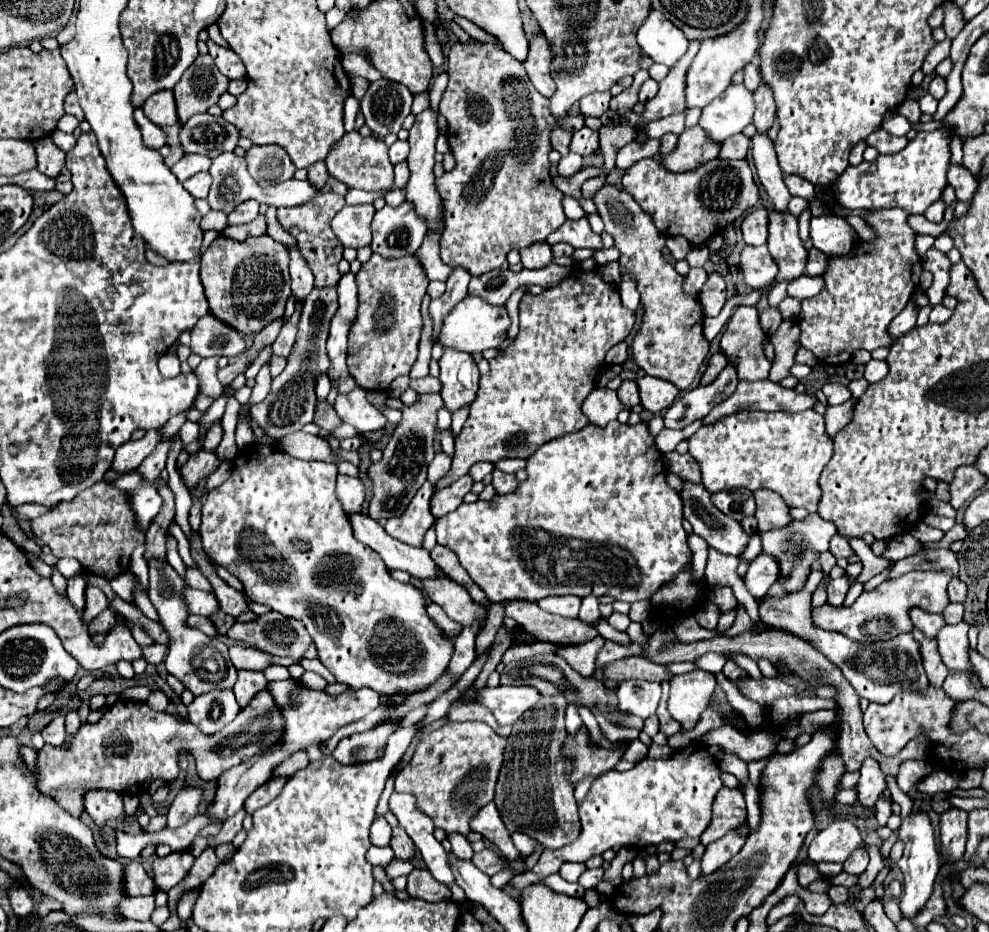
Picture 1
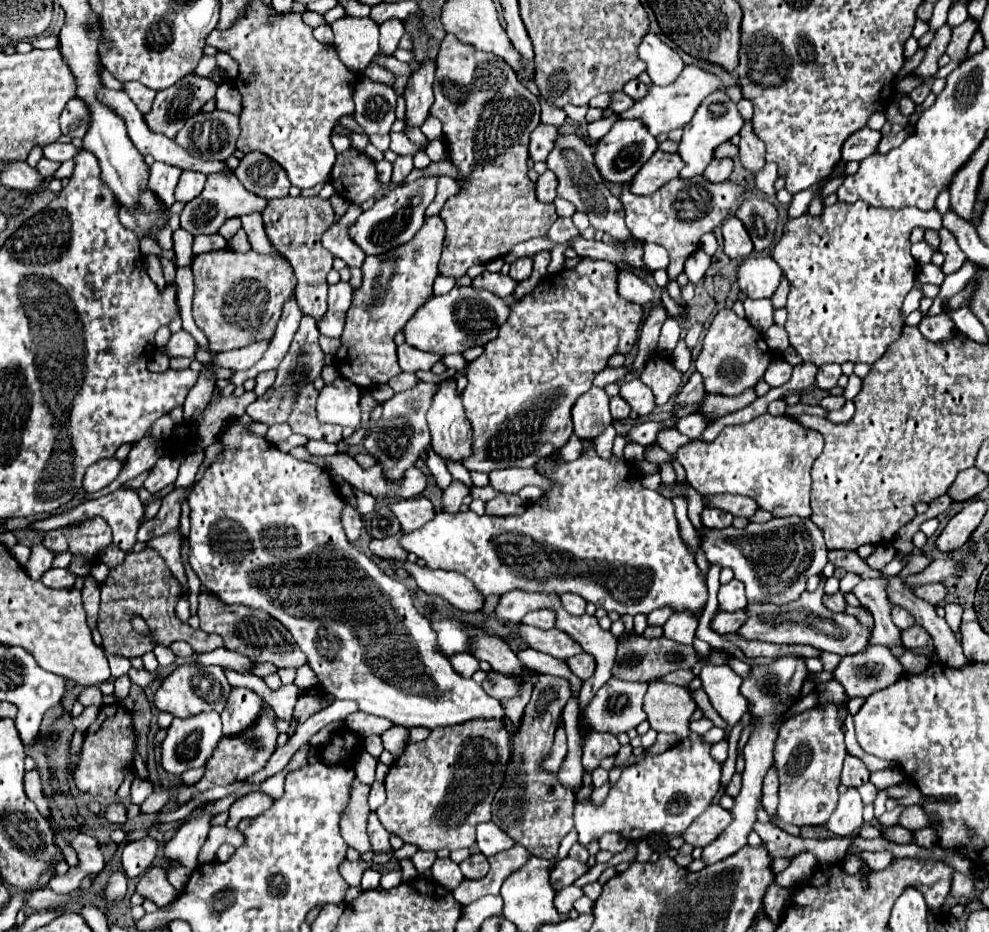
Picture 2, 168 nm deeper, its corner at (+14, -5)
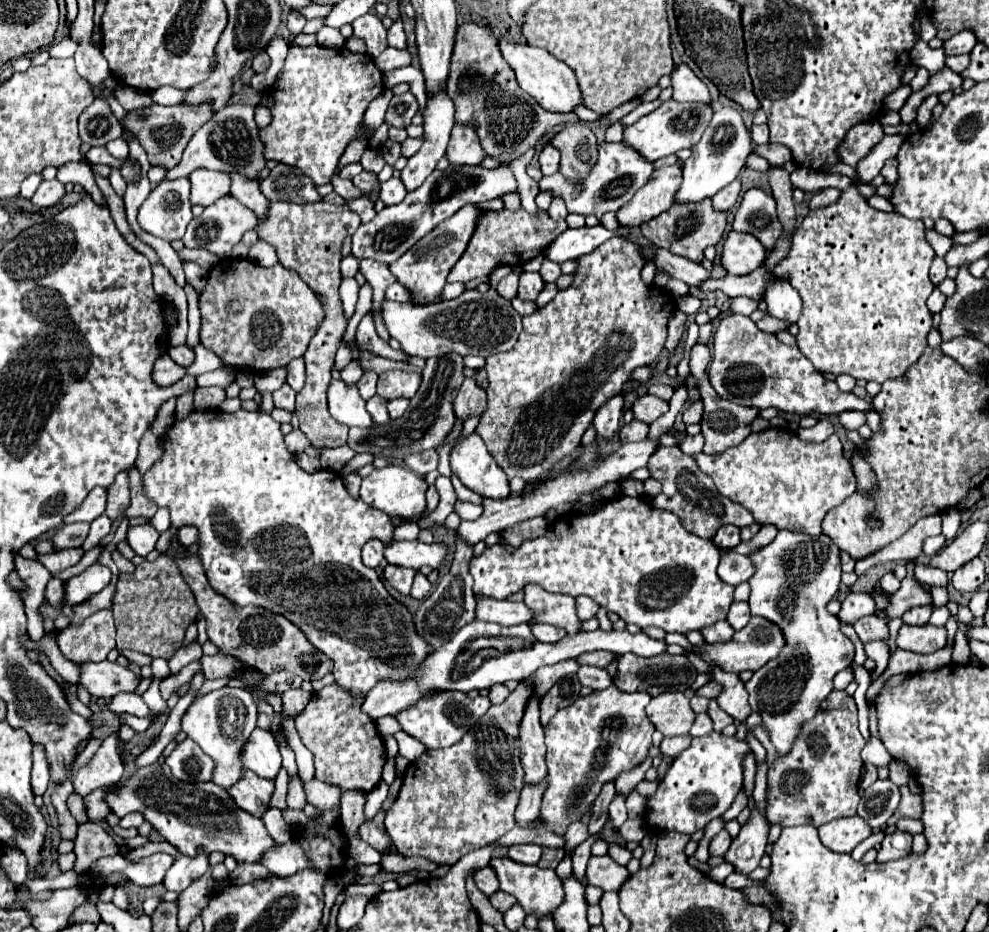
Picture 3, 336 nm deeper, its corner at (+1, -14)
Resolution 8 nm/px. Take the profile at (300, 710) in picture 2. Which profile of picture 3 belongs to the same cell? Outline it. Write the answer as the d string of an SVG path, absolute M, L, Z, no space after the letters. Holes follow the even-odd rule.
M336 683L314 691L310 703L298 715L296 729L302 743L312 751L316 765L316 779L342 787L342 791L354 789L368 793L380 783L382 767L386 761L386 749L378 735L376 723L362 713L362 699L352 697Z

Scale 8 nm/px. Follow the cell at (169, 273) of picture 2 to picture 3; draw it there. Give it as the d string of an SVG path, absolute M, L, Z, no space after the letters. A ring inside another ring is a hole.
M188 177L160 181L142 203L138 223L144 231L172 243L182 239L186 225L192 219L190 211L190 181Z

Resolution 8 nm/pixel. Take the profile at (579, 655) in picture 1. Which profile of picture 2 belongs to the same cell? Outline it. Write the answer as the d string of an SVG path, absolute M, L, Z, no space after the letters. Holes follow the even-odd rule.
M563 721L559 723L554 736L554 742L549 754L543 762L543 768L545 772L551 772L551 774L557 774L561 764L567 754L567 736Z

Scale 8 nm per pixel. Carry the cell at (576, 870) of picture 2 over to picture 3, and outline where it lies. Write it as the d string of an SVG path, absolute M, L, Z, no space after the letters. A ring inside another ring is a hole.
M608 855L604 857L590 857L588 867L586 867L586 885L600 887L602 891L618 891L622 883L630 877L626 867L620 867L614 863Z

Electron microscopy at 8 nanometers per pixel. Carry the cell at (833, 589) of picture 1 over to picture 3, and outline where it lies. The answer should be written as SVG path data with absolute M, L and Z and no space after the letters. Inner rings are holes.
M868 615L868 617L858 619L858 623L854 623L854 631L862 639L862 643L874 641L874 639L888 639L886 623L882 619L878 619L876 615Z

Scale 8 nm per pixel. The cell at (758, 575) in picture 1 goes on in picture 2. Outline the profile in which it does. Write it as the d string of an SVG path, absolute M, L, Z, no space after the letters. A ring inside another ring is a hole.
M731 580L729 584L725 584L725 586L719 588L717 602L719 602L719 608L721 608L723 612L743 610L743 608L747 606L745 586L741 586L741 582L737 582L737 580Z

